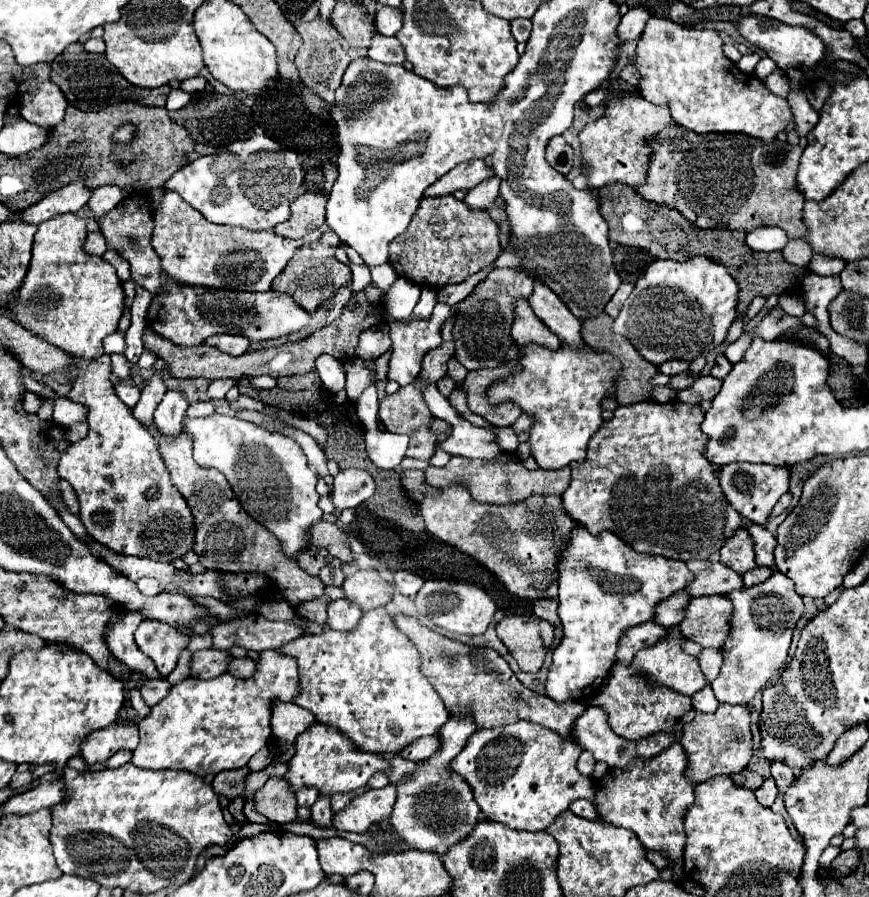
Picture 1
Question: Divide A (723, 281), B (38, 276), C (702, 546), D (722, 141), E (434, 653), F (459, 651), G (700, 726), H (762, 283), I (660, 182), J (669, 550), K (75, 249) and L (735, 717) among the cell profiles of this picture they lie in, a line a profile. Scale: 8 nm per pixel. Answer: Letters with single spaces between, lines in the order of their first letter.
A
B K
C J
D I
E F
G L
H

